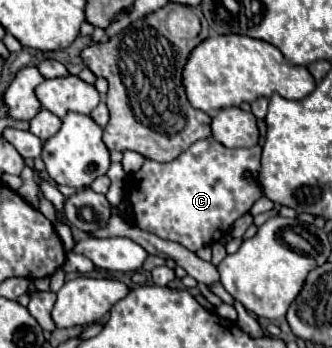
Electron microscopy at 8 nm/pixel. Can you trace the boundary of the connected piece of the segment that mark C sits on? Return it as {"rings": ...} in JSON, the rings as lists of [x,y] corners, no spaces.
{"rings":[[[214,137],[190,145],[178,159],[158,163],[146,159],[142,169],[128,179],[126,199],[132,207],[136,227],[162,239],[176,241],[190,251],[222,239],[232,223],[252,209],[264,195],[256,183],[260,173],[262,147],[228,149]]]}

